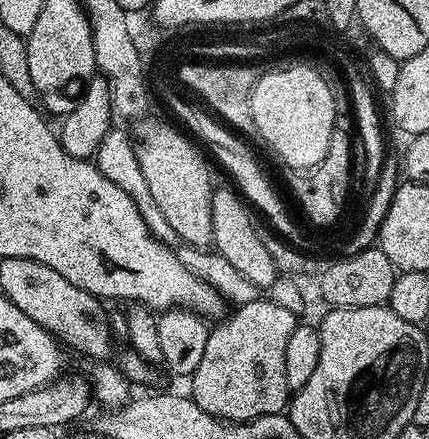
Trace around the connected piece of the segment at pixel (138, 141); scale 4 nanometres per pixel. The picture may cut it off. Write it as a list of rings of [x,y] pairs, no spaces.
[[[140,120],[136,124],[140,125],[133,132],[133,144],[145,183],[149,183],[149,195],[153,195],[157,207],[161,207],[161,215],[165,215],[169,227],[173,227],[176,238],[183,241],[184,246],[206,250],[206,245],[208,248],[212,244],[213,235],[211,169],[199,154],[200,146],[186,132],[178,133],[163,121],[147,120]]]

